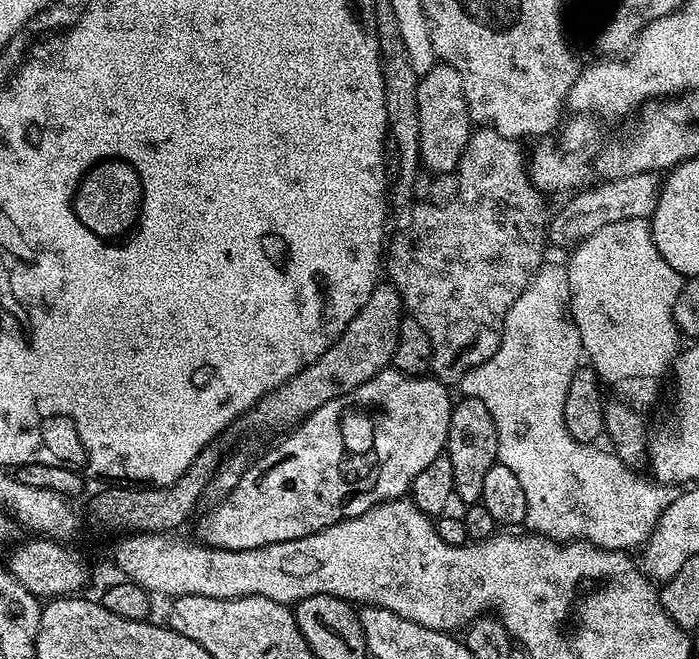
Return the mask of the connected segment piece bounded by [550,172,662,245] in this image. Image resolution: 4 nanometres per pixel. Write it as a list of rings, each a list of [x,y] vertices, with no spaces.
[[[628,172],[617,180],[608,180],[593,192],[582,192],[574,197],[556,217],[550,220],[550,240],[556,244],[579,242],[593,236],[598,228],[622,222],[651,217],[660,201],[662,180],[656,172]]]

